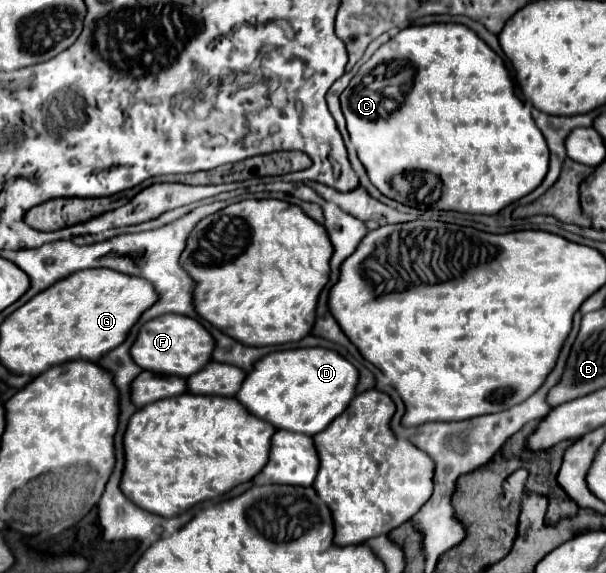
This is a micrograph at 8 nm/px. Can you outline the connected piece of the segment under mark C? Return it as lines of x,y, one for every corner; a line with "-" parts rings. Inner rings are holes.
427,24
427,26
403,28
397,36
393,36
389,42
377,48
377,52
359,68
355,78
349,82
347,90
343,90
341,94
341,108
347,120
351,142
373,186
383,196
393,198
401,204
419,208
419,210
431,208
431,210
455,210
455,212
467,212
467,214
497,214
511,202
535,190
547,174
549,150
547,150
545,138
543,134
539,134
539,128
535,126
535,120
531,118
531,112
525,110
523,102
513,94
513,84
503,66
503,60
473,30
469,30
463,24

